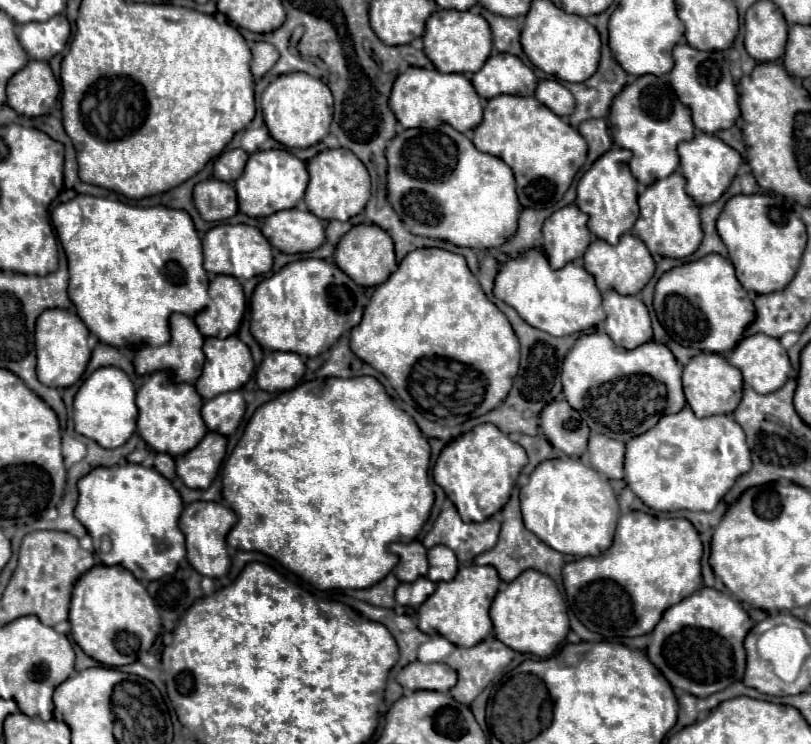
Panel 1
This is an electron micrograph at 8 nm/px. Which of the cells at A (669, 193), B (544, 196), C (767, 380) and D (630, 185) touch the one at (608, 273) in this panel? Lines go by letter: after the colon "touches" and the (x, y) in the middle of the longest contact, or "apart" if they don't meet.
A: touches (643, 242)
B: apart
C: apart
D: touches (608, 241)

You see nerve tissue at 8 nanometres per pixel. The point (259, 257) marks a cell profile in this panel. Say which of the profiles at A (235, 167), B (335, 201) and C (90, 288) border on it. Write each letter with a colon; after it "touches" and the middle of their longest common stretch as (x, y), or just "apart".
A: apart
B: apart
C: touches (203, 257)

